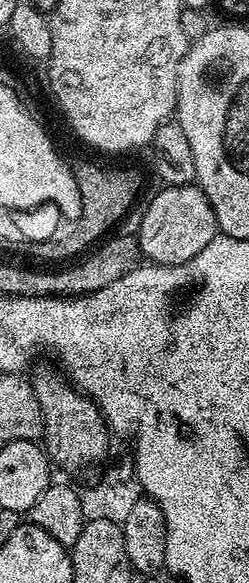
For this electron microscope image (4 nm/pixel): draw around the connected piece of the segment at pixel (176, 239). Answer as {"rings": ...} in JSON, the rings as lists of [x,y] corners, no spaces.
{"rings":[[[199,185],[164,186],[148,202],[140,218],[138,241],[141,255],[158,266],[187,264],[218,232],[214,208]]]}

